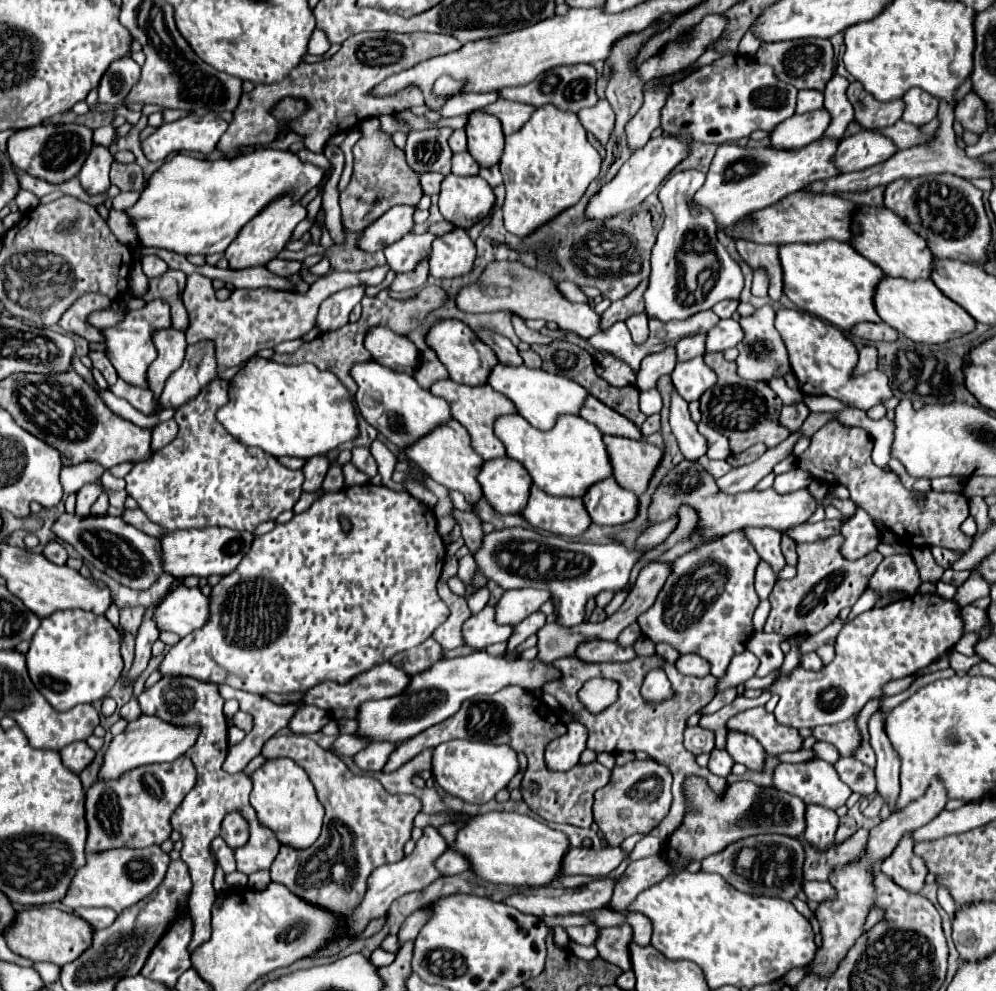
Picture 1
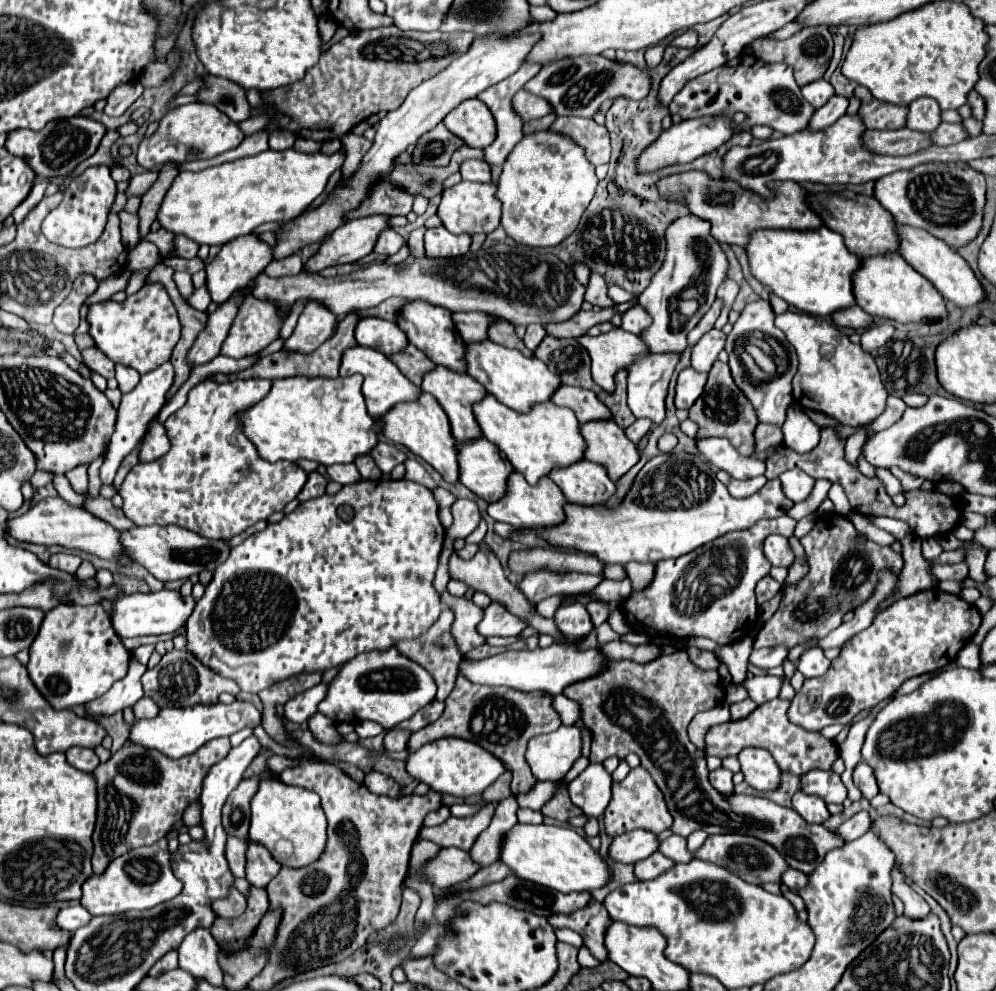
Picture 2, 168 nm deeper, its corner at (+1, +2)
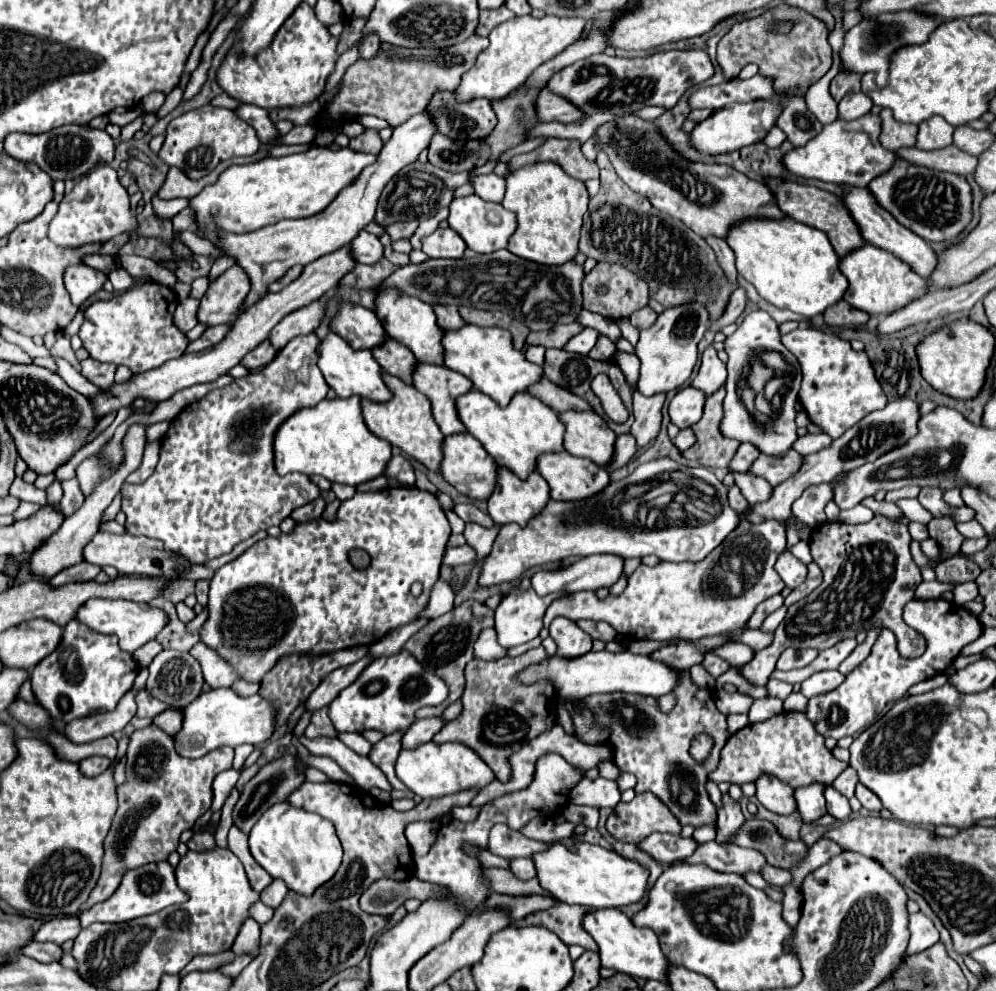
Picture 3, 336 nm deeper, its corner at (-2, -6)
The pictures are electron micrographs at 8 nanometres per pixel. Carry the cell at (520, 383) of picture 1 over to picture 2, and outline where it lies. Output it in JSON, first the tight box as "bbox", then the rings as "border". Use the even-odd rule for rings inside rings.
{"bbox":[467,340,561,412],"border":[[[491,340],[467,346],[467,370],[477,382],[485,386],[489,394],[517,412],[529,412],[533,406],[549,402],[553,392],[561,386],[561,378],[555,376],[539,358],[527,358],[517,350],[497,346]]]}

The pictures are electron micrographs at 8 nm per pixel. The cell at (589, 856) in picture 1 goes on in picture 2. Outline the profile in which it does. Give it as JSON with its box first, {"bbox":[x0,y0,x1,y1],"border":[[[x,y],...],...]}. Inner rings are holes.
{"bbox":[609,830,659,864],"border":[[[631,830],[623,836],[617,836],[609,846],[609,858],[613,862],[635,864],[645,856],[651,856],[659,848],[657,836],[647,830]]]}

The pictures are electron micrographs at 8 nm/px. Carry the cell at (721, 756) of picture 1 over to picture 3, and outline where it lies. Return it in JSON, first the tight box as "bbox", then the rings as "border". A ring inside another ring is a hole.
{"bbox":[716,794,744,844],"border":[[[728,794],[722,798],[724,806],[718,810],[718,822],[716,822],[716,842],[718,844],[730,844],[732,836],[740,830],[740,824],[744,824],[744,816],[740,812],[740,804],[732,800]]]}

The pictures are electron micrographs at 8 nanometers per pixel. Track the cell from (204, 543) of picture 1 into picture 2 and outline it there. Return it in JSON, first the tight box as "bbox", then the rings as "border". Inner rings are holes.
{"bbox":[121,526,231,580],"border":[[[143,526],[133,528],[121,534],[121,542],[125,550],[133,556],[133,560],[145,566],[157,580],[185,580],[203,570],[215,570],[229,558],[231,544],[229,540],[209,540],[205,536],[197,536],[197,532],[187,532],[181,526]]]}

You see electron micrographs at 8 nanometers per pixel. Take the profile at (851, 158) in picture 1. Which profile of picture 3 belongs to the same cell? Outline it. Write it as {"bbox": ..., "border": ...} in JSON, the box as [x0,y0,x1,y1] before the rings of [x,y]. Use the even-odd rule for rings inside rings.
{"bbox":[896,146,978,176],"border":[[[956,146],[940,148],[934,152],[922,152],[918,148],[902,148],[896,152],[896,156],[902,156],[904,160],[918,166],[926,166],[932,170],[942,170],[958,176],[970,176],[978,164],[978,156],[962,152]]]}

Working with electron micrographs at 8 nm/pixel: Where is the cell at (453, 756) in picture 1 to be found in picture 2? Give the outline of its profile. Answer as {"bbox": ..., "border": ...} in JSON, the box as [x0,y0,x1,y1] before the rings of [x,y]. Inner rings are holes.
{"bbox":[407,738,505,796],"border":[[[441,738],[435,742],[429,742],[421,746],[417,752],[407,756],[407,772],[429,784],[431,790],[441,792],[441,794],[451,794],[451,796],[481,796],[487,786],[491,786],[503,772],[505,764],[497,760],[491,752],[485,752],[485,748],[463,740],[463,738]]]}

